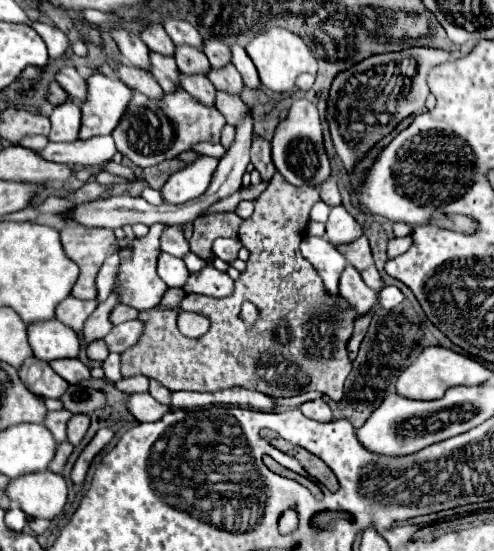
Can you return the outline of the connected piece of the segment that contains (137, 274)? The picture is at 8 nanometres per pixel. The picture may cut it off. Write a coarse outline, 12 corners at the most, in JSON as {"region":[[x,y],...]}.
{"region":[[164,224],[136,238],[120,262],[124,304],[158,306],[168,286],[156,272]]}

